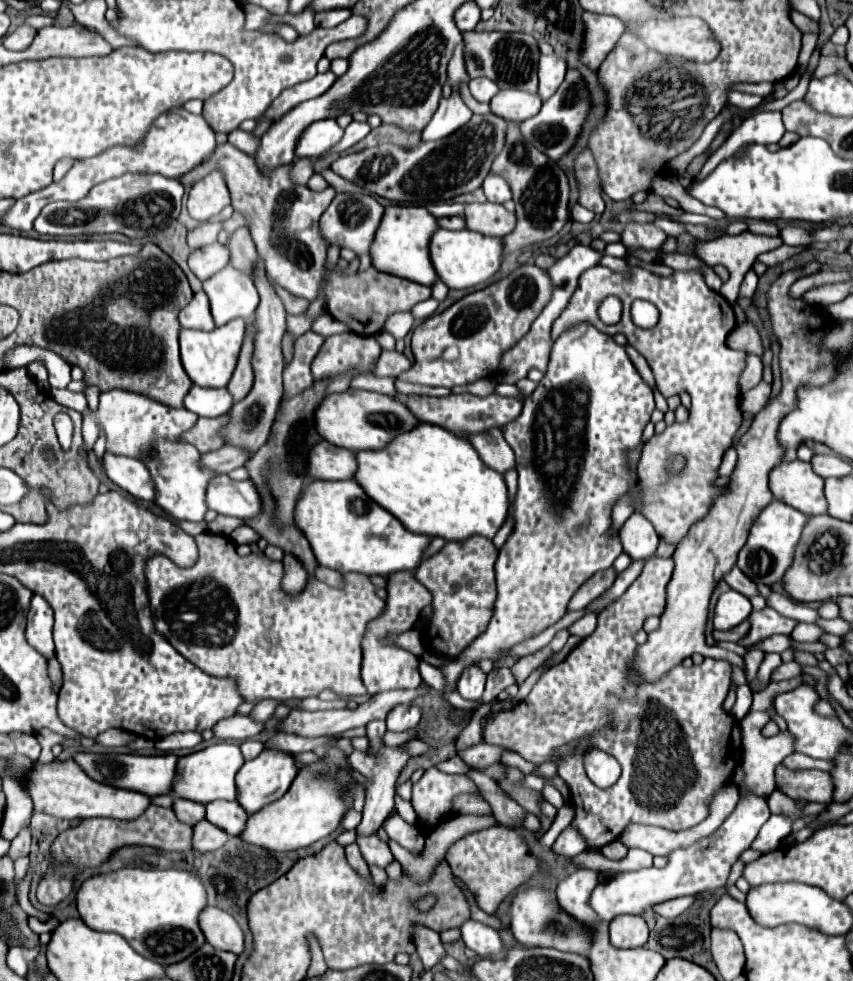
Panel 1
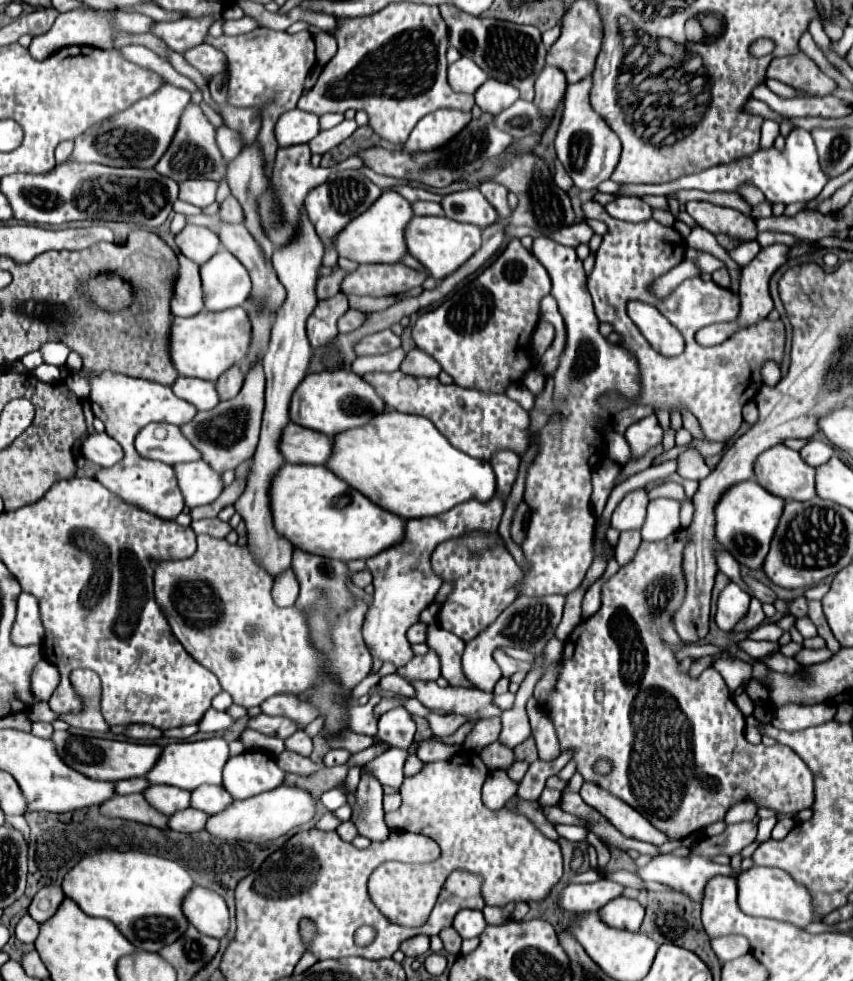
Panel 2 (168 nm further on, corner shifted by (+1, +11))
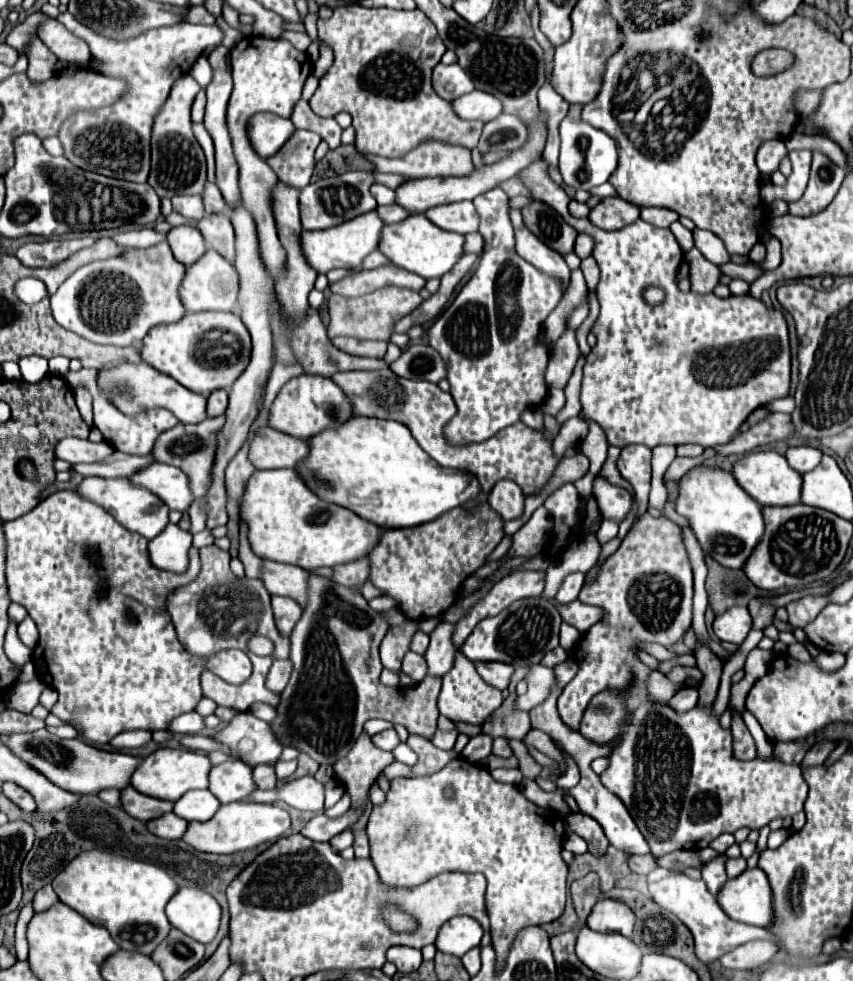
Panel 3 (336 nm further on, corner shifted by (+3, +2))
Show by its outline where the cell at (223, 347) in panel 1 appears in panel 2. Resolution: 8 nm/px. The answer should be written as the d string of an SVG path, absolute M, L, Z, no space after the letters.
M245 307L225 311L205 311L195 317L173 317L171 321L171 363L179 375L217 381L221 373L237 365L249 351L251 321Z

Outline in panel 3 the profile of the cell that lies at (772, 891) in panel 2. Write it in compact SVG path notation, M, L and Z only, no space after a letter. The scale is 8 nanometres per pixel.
M761 868L745 870L741 876L727 880L717 900L725 914L737 922L767 928L775 920L773 890Z

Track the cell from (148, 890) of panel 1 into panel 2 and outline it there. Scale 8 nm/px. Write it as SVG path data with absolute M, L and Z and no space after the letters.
M136 849L93 853L89 857L83 857L73 869L67 871L61 887L63 887L63 893L81 907L81 911L85 911L91 917L103 917L103 919L113 921L115 927L137 949L143 949L143 951L159 951L171 941L177 941L189 927L181 911L181 901L187 895L187 891L193 887L193 879L177 861L165 859L158 854L151 855L146 851Z

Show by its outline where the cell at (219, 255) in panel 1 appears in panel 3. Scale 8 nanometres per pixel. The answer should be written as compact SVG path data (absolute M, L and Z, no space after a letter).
M175 226L167 234L167 242L173 250L173 256L185 264L195 264L205 254L205 240L201 238L201 232L193 226Z

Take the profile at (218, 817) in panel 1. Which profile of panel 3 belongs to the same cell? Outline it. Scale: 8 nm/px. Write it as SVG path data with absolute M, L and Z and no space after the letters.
M189 790L183 798L175 802L173 812L187 822L207 822L219 810L217 798L209 790Z

